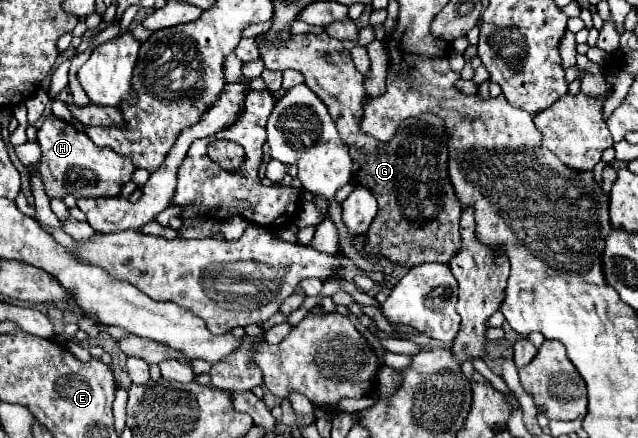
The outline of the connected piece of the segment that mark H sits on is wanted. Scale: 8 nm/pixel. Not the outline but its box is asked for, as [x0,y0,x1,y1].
[38,117,134,199]

